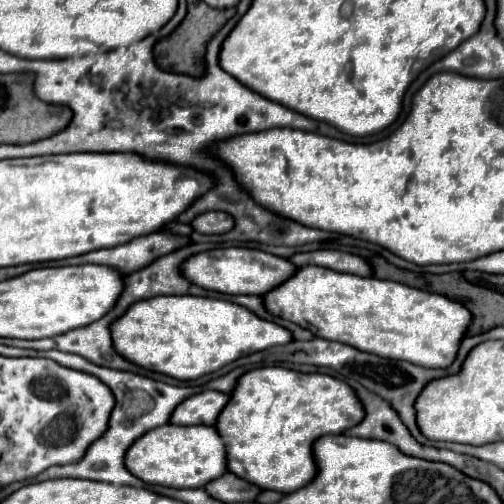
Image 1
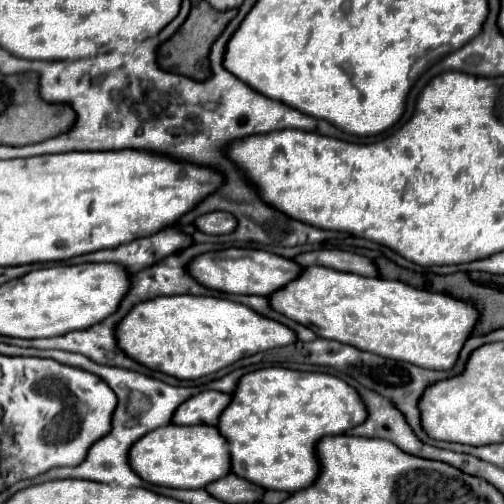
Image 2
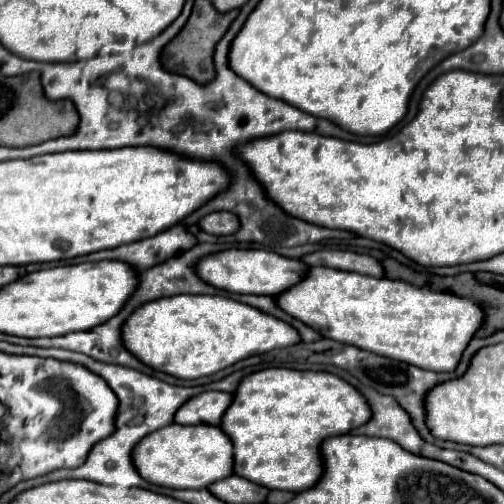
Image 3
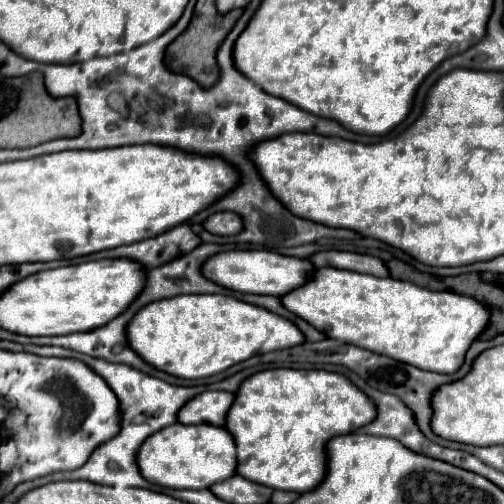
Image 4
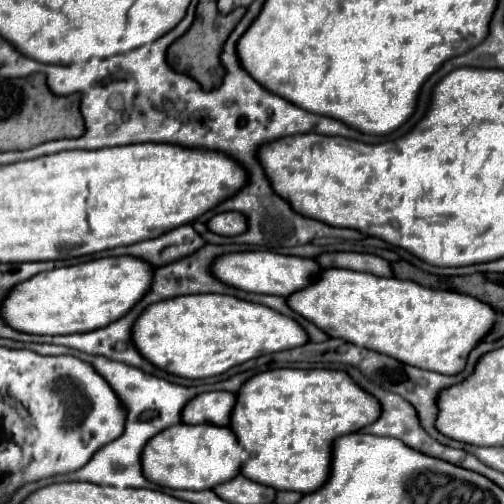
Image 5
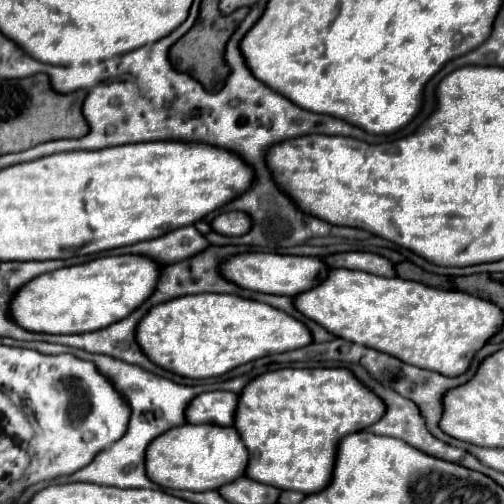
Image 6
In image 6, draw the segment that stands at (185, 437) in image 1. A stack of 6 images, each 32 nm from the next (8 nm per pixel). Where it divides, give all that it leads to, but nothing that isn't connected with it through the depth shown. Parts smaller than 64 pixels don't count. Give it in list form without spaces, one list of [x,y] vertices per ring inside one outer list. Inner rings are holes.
[[[182,424],[178,428],[170,428],[164,436],[156,436],[152,444],[148,444],[148,452],[144,456],[146,472],[152,482],[162,488],[178,488],[178,490],[216,490],[238,476],[244,476],[244,468],[248,462],[248,452],[234,428],[222,428],[214,424]]]

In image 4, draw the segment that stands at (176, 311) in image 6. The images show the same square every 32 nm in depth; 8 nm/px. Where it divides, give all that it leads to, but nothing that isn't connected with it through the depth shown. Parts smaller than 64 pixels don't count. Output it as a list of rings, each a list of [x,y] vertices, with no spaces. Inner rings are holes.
[[[204,294],[174,296],[172,300],[146,304],[142,312],[136,312],[132,324],[128,324],[128,342],[156,370],[194,380],[218,374],[258,354],[292,348],[302,344],[304,336],[290,320],[260,306],[240,302],[232,296]]]

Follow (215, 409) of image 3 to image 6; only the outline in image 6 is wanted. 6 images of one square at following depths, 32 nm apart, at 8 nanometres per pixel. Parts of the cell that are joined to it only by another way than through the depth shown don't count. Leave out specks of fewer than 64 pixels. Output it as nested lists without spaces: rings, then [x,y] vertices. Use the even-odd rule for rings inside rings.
[[[204,392],[196,396],[192,404],[188,404],[186,422],[232,426],[236,404],[238,404],[238,394],[234,392]]]

